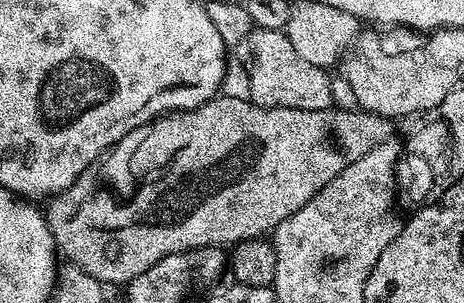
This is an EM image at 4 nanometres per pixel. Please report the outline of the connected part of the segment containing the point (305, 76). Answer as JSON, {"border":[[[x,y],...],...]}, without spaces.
{"border":[[[254,30],[249,33],[253,40],[270,40],[270,48],[278,48],[278,52],[274,52],[274,64],[262,64],[262,52],[258,52],[258,64],[248,64],[248,71],[250,73],[250,92],[258,92],[258,88],[262,88],[262,96],[270,96],[270,108],[291,108],[292,110],[324,110],[334,104],[334,90],[332,87],[331,77],[326,77],[328,74],[325,67],[318,67],[312,65],[307,59],[302,58],[297,54],[289,42],[289,38],[282,32],[267,32],[265,30]]]}

